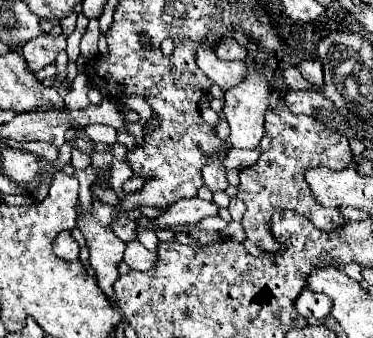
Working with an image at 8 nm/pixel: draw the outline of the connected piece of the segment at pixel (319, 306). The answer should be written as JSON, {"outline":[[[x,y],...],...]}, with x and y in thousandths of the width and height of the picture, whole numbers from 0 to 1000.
{"outline":[[[815,855],[794,885],[794,920],[820,944],[826,938],[869,944],[885,926],[885,908],[890,908],[890,885],[879,885],[879,873],[836,867],[826,855]]]}

